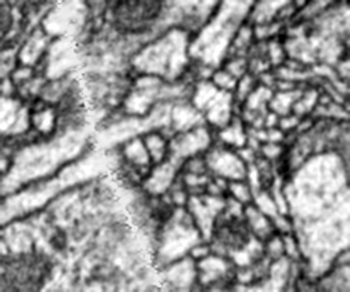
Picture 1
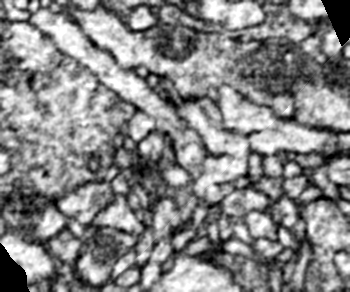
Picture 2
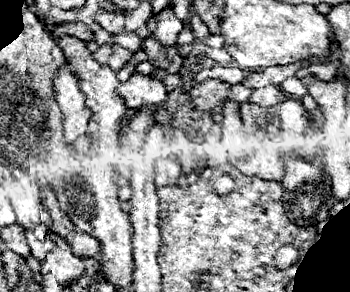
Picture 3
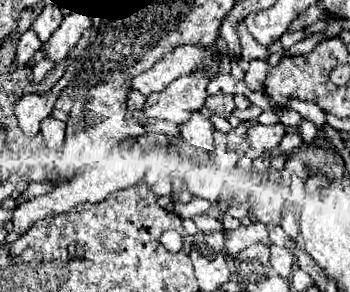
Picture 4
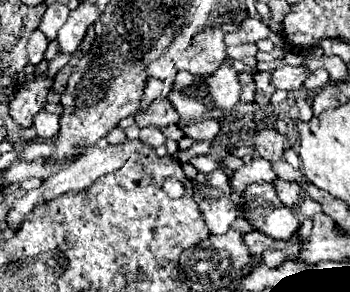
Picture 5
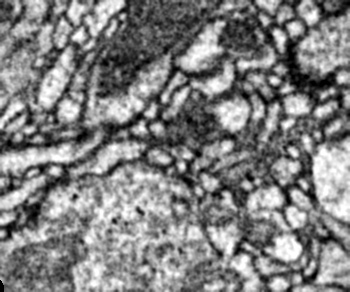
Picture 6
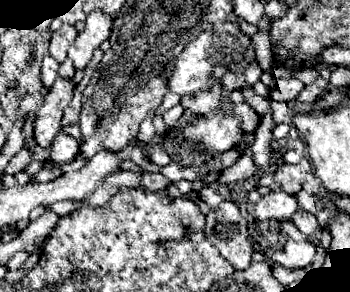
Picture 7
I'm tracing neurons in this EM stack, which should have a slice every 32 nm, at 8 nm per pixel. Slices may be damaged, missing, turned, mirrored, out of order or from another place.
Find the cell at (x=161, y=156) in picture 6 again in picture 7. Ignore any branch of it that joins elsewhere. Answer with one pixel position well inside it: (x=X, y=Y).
(x=152, y=182)

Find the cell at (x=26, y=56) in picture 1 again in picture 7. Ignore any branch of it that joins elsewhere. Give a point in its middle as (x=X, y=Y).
(x=49, y=75)

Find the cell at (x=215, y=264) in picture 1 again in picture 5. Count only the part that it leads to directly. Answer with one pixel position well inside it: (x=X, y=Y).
(x=257, y=243)

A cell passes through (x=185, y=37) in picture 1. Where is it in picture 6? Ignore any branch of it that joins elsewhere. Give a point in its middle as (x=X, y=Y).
(x=238, y=35)

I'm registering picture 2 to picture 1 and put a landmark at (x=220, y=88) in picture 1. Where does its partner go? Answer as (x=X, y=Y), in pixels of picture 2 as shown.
(x=250, y=161)

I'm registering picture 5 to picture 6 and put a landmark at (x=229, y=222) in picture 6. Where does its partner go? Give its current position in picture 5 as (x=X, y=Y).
(x=222, y=200)

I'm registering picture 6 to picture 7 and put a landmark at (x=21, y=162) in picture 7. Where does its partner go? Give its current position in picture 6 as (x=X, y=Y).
(x=25, y=121)

